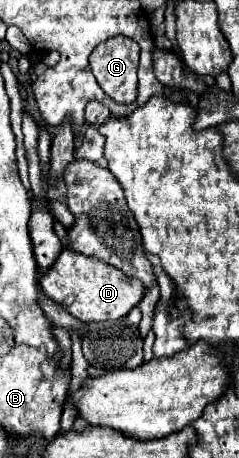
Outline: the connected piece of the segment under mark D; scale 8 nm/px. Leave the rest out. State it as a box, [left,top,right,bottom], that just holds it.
[41,249,145,323]

